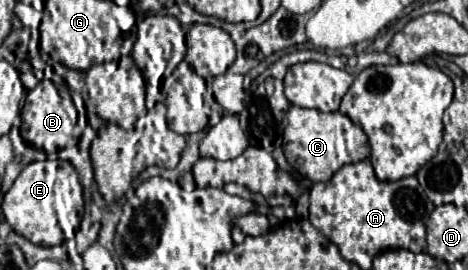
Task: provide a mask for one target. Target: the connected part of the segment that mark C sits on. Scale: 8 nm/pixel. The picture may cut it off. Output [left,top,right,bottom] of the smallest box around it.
[282,106,370,182]

